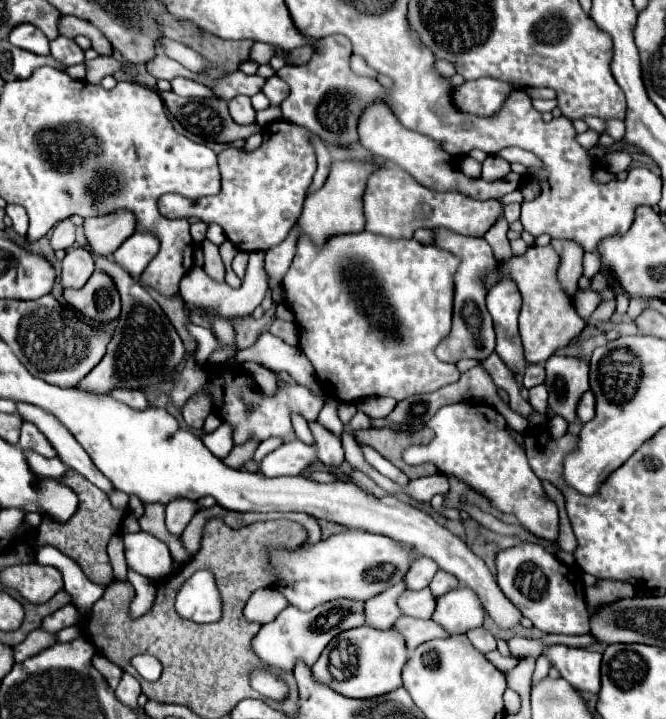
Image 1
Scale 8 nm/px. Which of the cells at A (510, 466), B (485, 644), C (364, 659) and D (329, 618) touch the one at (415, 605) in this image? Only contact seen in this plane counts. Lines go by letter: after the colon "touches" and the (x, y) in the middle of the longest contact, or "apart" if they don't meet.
A: apart
B: apart
C: apart
D: apart

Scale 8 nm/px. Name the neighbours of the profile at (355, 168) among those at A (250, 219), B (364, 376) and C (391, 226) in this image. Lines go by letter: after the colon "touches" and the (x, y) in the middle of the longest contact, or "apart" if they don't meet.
A: touches (301, 210)
B: touches (329, 239)
C: touches (362, 200)

